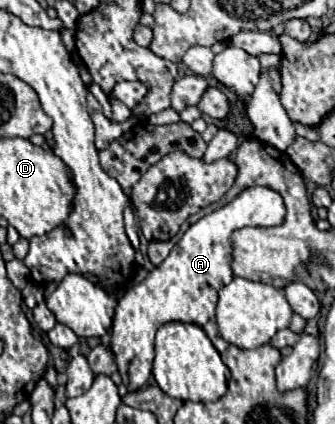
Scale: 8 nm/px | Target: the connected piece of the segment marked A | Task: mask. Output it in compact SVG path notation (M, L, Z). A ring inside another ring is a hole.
M259 185L247 187L231 203L193 223L159 267L155 267L139 285L125 289L111 325L111 347L117 343L123 345L121 351L135 351L135 357L127 367L129 391L137 391L151 376L153 339L163 323L183 321L205 325L215 317L217 293L235 277L231 271L231 233L243 227L275 227L283 223L285 215L283 197L275 189Z

